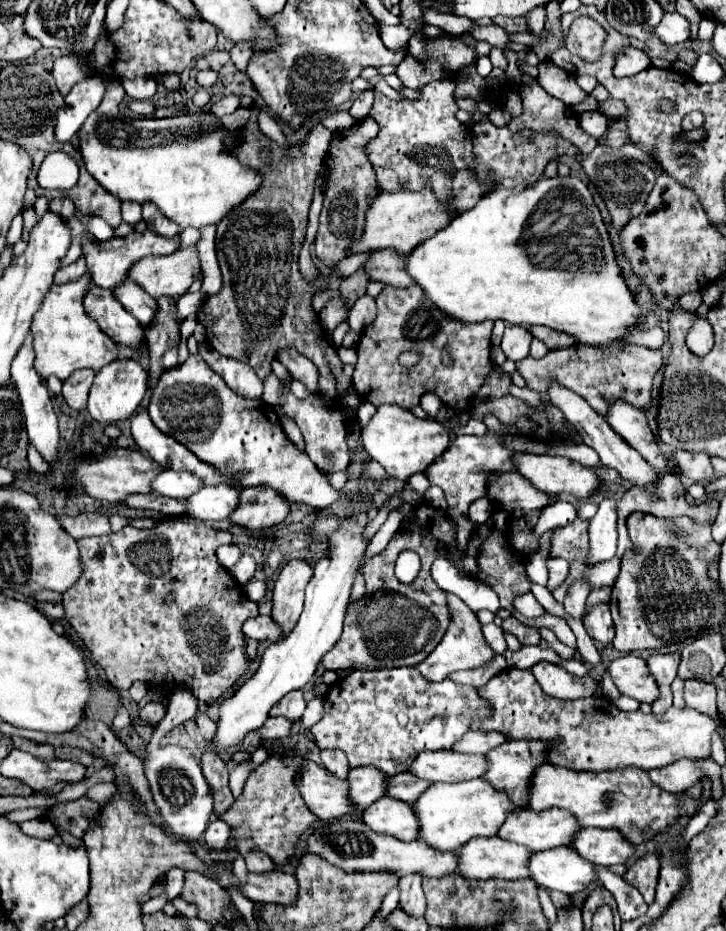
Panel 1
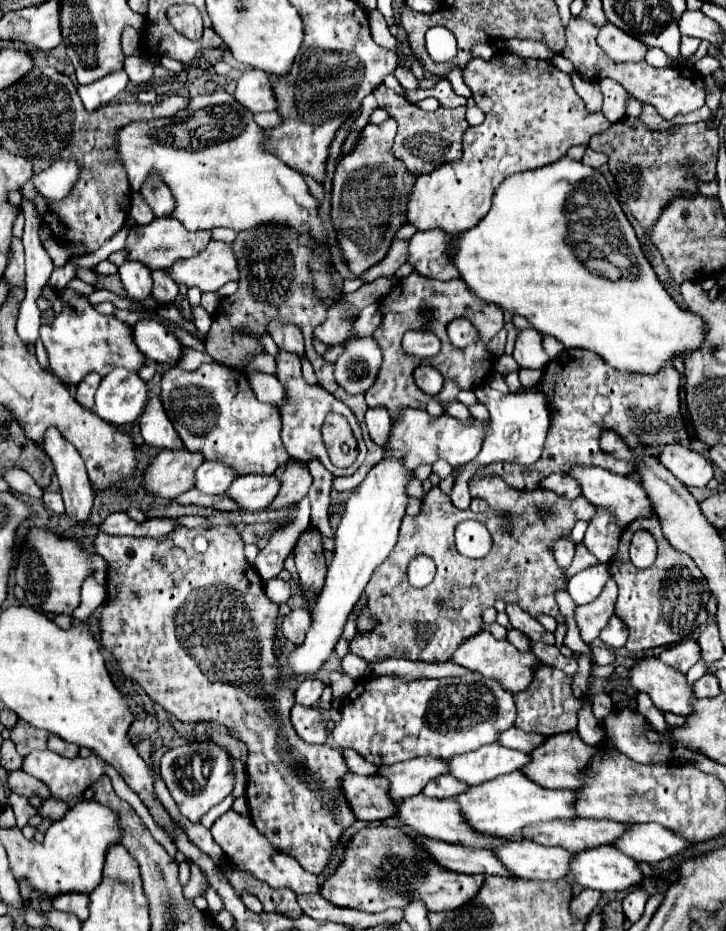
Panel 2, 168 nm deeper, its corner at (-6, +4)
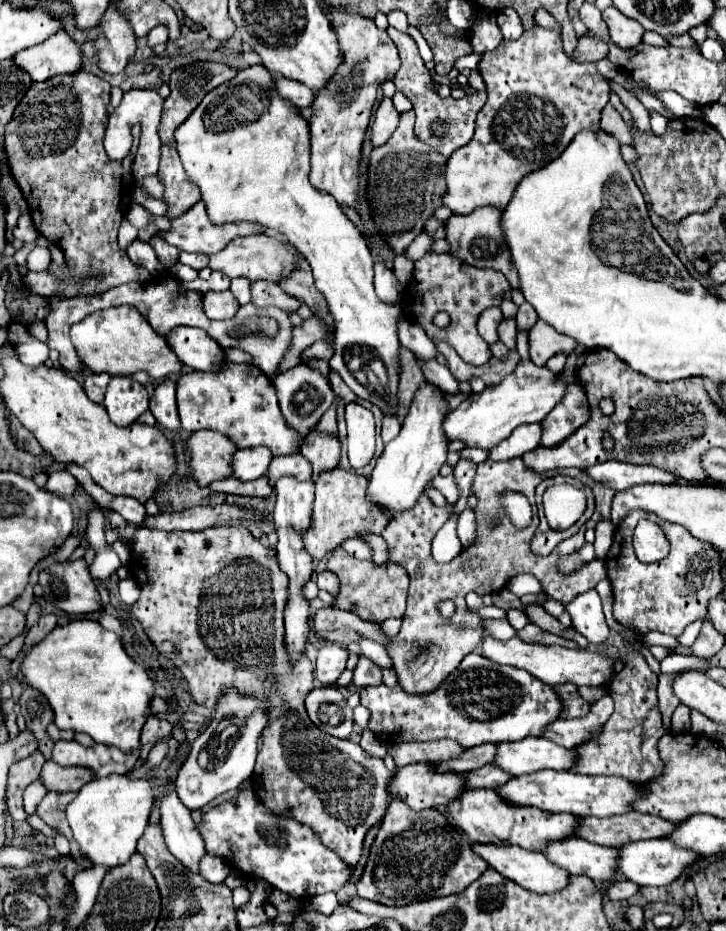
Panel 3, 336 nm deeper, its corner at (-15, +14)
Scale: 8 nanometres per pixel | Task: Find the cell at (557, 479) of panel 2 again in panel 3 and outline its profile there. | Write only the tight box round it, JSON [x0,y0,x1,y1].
[584,462,678,490]

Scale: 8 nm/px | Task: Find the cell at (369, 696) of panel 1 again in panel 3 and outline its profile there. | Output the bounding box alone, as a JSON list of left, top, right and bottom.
[360,652,560,746]

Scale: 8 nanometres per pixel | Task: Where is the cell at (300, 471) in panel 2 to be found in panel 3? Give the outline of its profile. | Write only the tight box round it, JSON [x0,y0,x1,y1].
[300,434,340,482]

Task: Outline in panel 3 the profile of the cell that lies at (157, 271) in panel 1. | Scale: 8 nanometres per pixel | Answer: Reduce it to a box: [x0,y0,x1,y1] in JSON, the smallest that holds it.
[210,234,296,282]

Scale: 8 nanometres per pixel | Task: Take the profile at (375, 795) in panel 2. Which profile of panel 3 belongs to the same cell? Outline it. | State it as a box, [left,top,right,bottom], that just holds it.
[388,764,462,810]

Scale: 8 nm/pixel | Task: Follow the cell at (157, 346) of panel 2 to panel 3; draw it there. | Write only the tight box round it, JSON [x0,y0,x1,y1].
[166,326,224,372]

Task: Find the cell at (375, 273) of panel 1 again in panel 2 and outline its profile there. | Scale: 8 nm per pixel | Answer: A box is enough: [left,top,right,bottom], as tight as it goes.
[409,228,459,280]

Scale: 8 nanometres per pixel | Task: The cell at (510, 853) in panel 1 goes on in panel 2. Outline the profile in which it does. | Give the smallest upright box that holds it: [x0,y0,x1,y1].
[493,840,571,880]

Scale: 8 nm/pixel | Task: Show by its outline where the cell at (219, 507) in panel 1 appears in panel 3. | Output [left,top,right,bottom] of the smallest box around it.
[266,454,312,488]

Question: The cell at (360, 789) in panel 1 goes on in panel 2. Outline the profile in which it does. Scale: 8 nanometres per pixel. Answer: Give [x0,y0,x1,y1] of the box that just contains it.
[379,756,447,802]

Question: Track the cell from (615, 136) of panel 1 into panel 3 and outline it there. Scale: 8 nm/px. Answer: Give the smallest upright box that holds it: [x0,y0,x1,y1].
[442,26,610,214]

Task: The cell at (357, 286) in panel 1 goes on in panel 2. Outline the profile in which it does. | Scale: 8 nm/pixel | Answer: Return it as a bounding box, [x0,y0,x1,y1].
[363,240,407,282]

